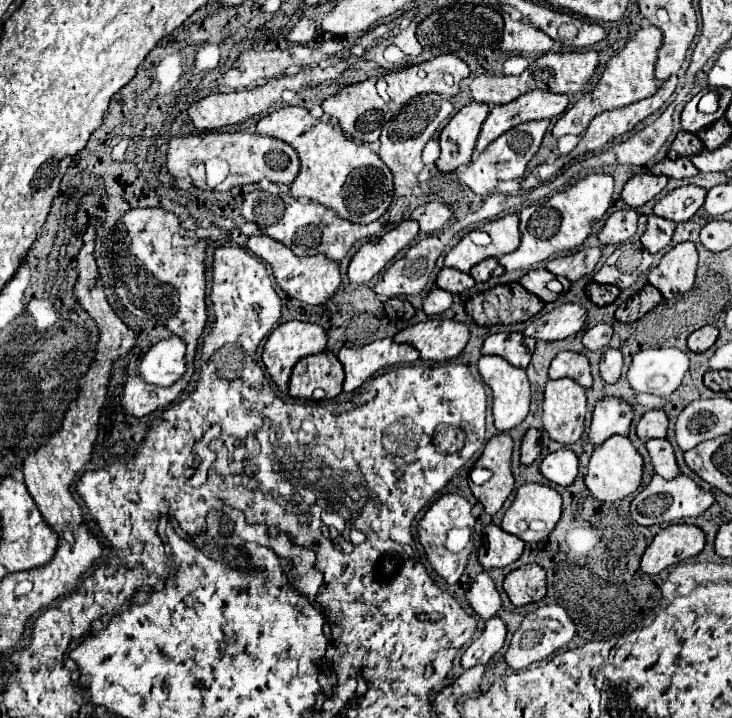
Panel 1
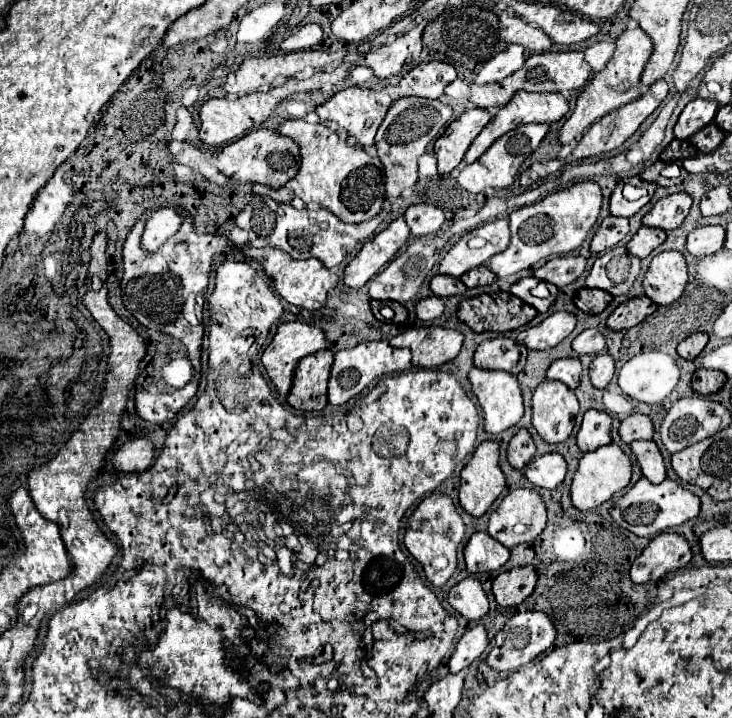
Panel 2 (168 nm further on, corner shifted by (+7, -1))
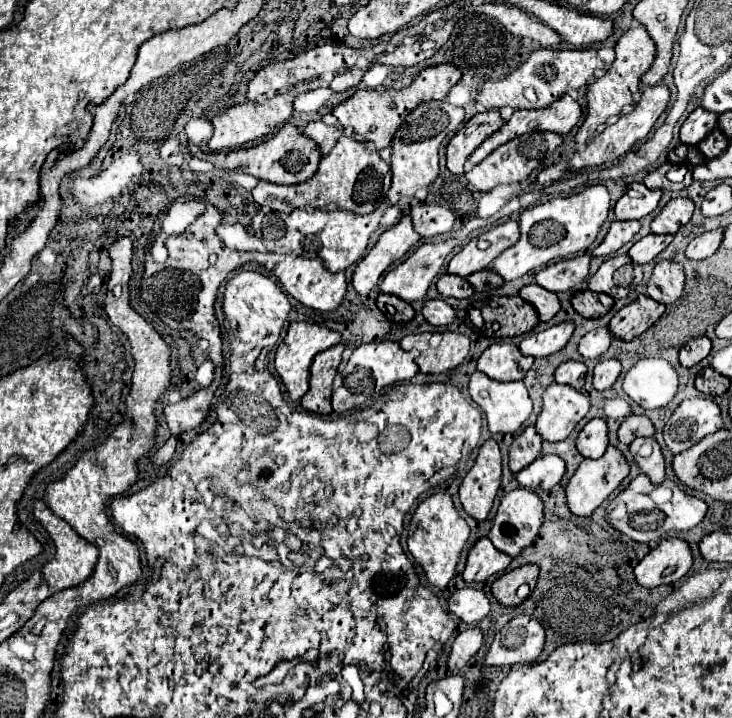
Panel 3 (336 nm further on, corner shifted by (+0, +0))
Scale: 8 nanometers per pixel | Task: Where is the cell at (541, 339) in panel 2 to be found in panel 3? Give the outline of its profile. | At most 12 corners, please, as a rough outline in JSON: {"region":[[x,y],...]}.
{"region":[[572,322],[526,336],[518,348],[542,358],[562,350],[574,332]]}

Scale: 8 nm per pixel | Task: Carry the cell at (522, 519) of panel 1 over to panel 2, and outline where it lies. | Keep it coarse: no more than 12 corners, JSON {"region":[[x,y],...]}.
{"region":[[513,489],[487,533],[507,549],[533,541],[547,523],[535,489]]}

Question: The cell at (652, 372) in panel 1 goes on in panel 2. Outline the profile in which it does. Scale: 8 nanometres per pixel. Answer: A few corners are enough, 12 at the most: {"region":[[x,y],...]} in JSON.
{"region":[[667,353],[631,357],[619,371],[621,391],[663,403],[679,381]]}

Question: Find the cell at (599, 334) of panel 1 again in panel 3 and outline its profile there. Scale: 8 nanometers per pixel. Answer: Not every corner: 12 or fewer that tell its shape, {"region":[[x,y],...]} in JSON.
{"region":[[608,328],[588,332],[580,340],[584,358],[600,358],[612,334]]}

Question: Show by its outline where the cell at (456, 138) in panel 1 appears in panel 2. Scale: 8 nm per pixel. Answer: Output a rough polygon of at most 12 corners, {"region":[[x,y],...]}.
{"region":[[469,109],[435,141],[441,175],[463,161],[493,115]]}

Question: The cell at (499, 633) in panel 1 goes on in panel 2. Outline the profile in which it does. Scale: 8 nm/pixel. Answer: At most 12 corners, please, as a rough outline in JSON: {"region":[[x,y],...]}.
{"region":[[481,623],[457,641],[447,661],[451,673],[469,667],[487,647]]}

